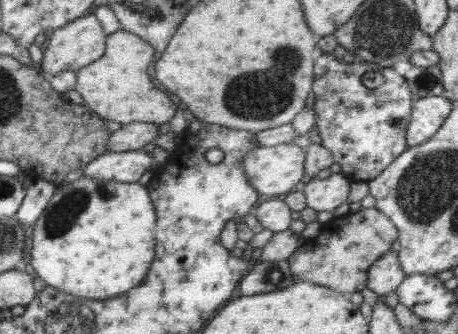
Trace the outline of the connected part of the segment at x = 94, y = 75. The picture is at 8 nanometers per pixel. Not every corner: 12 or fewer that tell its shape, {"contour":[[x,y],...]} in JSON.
{"contour":[[125,30],[76,71],[83,104],[121,125],[169,123],[154,47]]}

